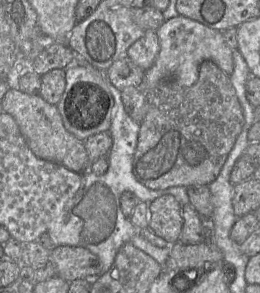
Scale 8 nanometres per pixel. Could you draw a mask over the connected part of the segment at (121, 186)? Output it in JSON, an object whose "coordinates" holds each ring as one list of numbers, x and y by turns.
{"coordinates":[[109,84,109,90,114,99,113,116,109,129,113,144,107,155,108,169,103,175,96,175,90,171,82,174,82,182,67,202,60,215,51,221,48,234,56,246,84,247,95,254,101,264,101,274,112,266,120,247,127,242,153,257,163,266,169,256,170,247,158,247,143,237,129,218,124,216,120,206,123,192,130,191,139,201,150,203,153,200,171,195,183,206,189,204,187,187,171,187,164,190,151,190,140,184,133,175,133,160,136,151,140,123,134,121,125,111,121,91]]}

